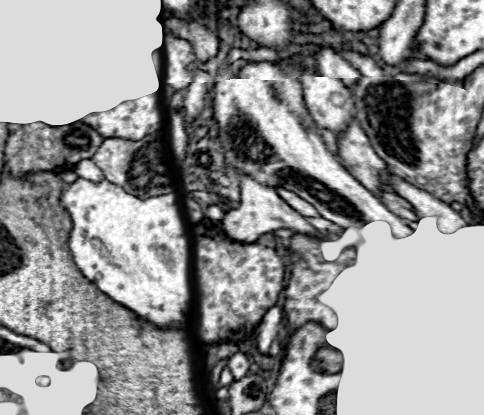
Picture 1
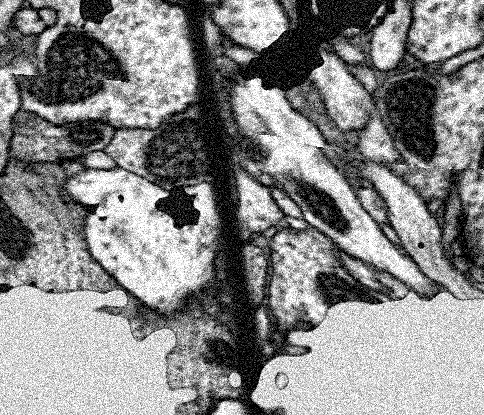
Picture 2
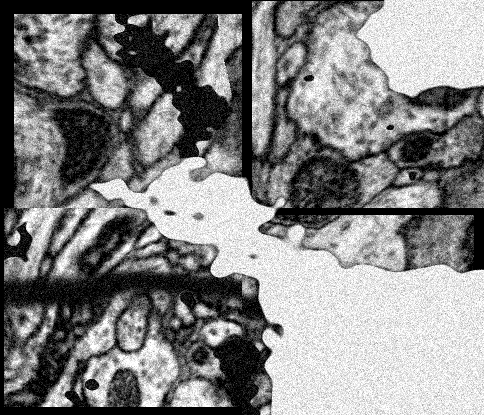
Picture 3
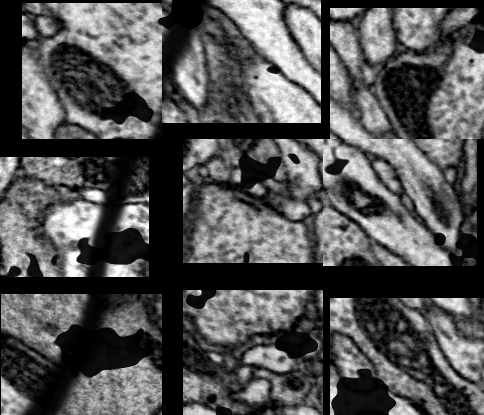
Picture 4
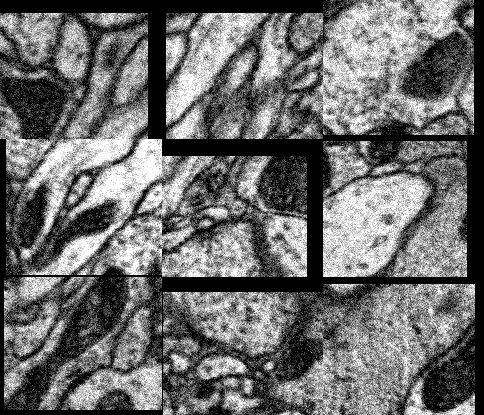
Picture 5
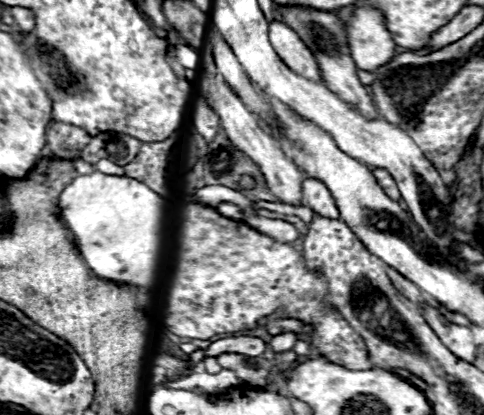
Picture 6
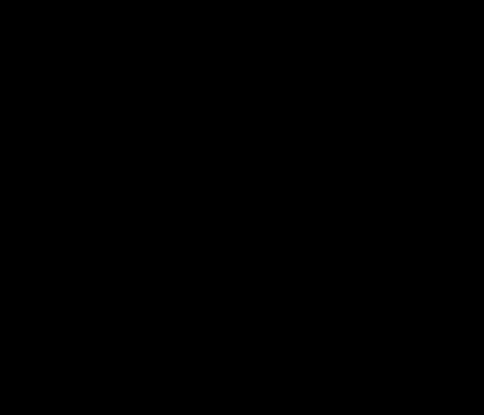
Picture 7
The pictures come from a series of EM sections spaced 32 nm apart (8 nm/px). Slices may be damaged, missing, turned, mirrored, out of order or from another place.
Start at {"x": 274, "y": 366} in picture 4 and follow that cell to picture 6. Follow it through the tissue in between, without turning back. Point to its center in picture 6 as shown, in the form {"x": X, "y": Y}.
{"x": 249, "y": 346}

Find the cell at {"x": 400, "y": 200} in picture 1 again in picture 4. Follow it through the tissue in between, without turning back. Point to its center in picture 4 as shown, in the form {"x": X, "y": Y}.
{"x": 384, "y": 173}

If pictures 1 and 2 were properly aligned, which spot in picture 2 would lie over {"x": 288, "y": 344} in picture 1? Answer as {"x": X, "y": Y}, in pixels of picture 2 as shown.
{"x": 281, "y": 340}

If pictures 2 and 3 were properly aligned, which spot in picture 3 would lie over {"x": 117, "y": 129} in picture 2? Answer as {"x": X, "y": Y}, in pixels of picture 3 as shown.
{"x": 385, "y": 153}

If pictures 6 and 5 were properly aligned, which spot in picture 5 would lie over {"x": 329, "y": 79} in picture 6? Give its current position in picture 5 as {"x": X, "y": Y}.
{"x": 109, "y": 97}

